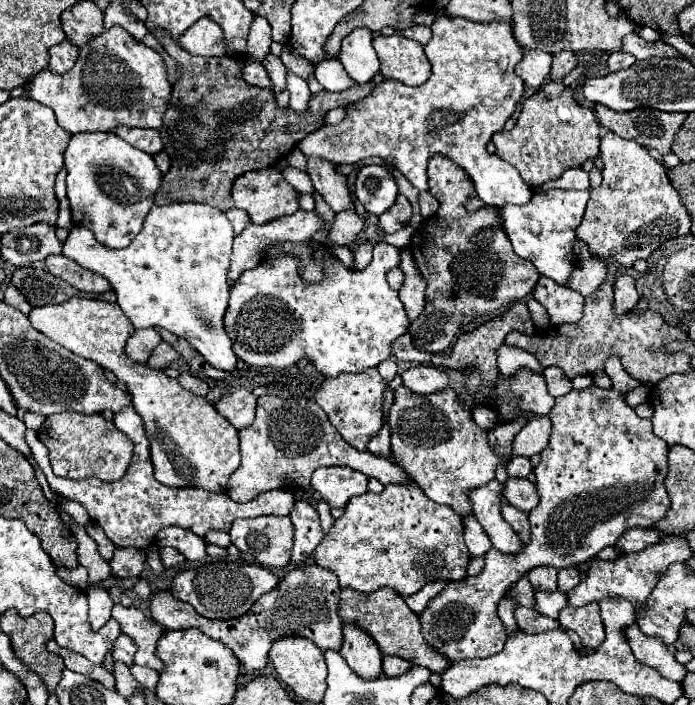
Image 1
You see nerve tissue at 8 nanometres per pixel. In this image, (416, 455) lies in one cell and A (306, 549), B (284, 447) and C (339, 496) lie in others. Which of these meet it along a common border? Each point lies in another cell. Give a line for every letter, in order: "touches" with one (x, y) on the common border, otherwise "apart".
A: apart
B: touches (400, 467)
C: apart

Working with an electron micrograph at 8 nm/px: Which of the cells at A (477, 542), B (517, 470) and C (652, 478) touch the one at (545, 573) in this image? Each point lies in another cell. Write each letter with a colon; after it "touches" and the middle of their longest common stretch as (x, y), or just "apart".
A: apart
B: apart
C: touches (542, 565)

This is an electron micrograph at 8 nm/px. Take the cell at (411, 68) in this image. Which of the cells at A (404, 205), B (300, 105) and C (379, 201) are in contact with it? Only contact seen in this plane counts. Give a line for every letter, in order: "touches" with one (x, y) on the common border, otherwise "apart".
A: apart
B: apart
C: apart

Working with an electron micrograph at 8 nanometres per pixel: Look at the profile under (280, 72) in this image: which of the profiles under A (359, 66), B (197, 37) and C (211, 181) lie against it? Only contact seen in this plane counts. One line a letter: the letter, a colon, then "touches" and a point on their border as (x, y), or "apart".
A: apart
B: apart
C: touches (278, 92)

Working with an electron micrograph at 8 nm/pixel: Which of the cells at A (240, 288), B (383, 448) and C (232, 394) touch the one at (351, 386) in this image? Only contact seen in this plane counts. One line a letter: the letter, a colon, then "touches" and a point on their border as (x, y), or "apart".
A: touches (349, 372)
B: touches (373, 435)
C: apart

